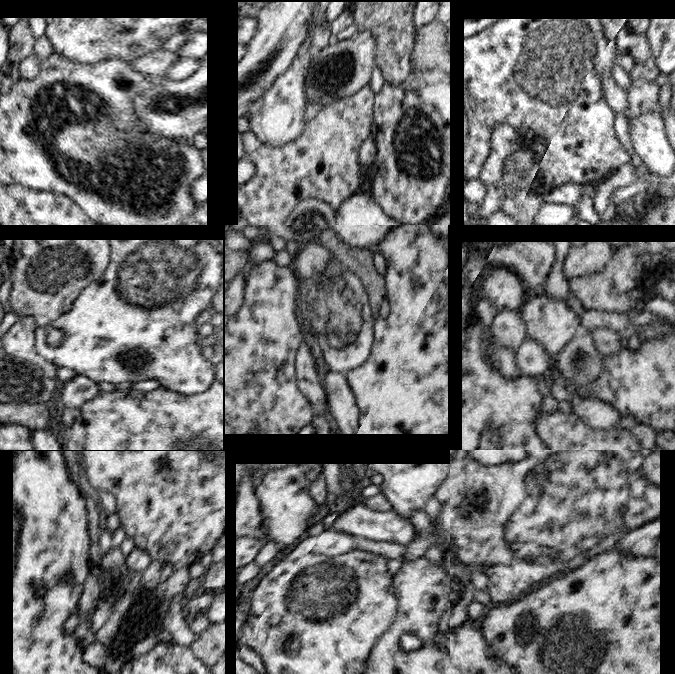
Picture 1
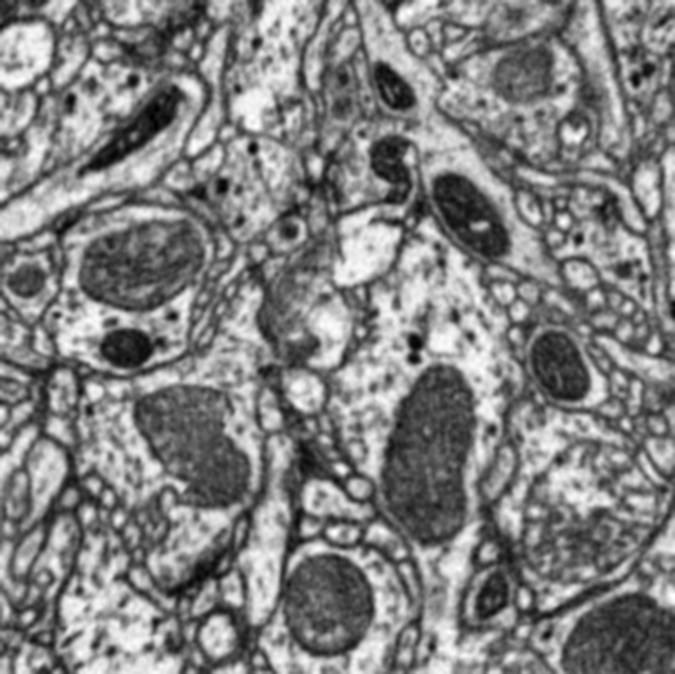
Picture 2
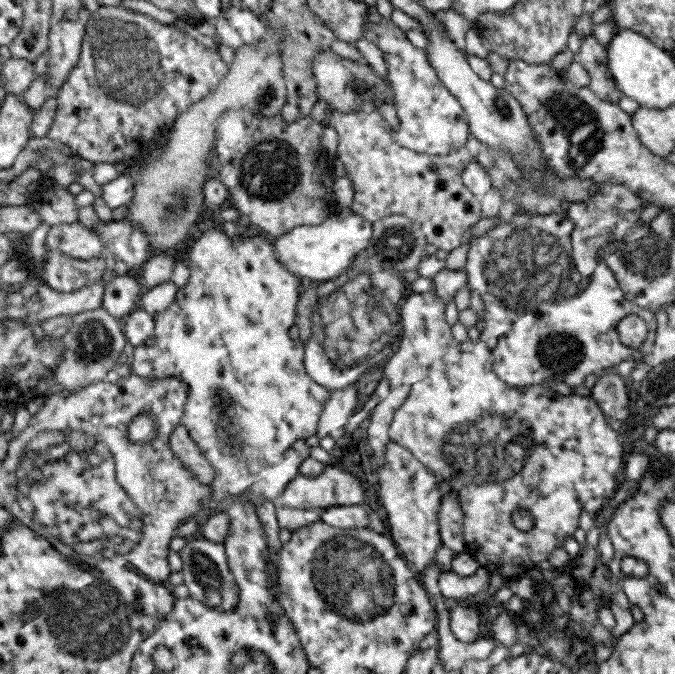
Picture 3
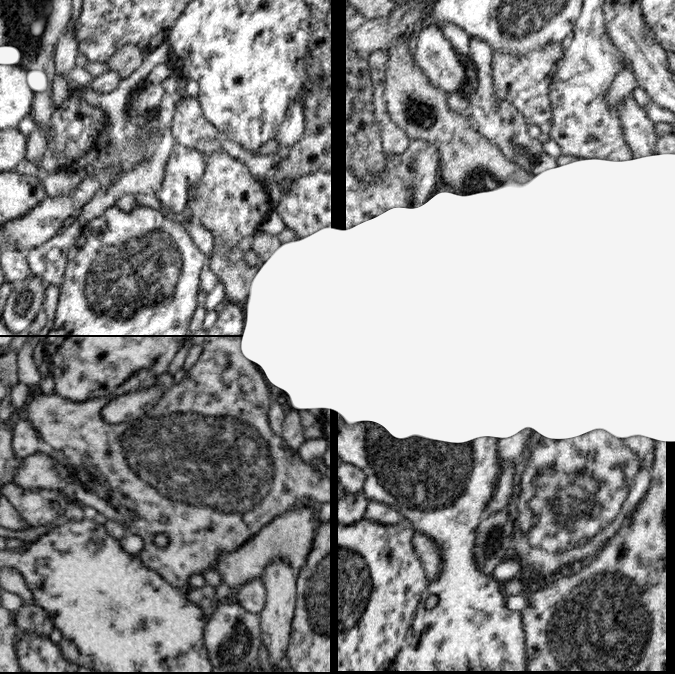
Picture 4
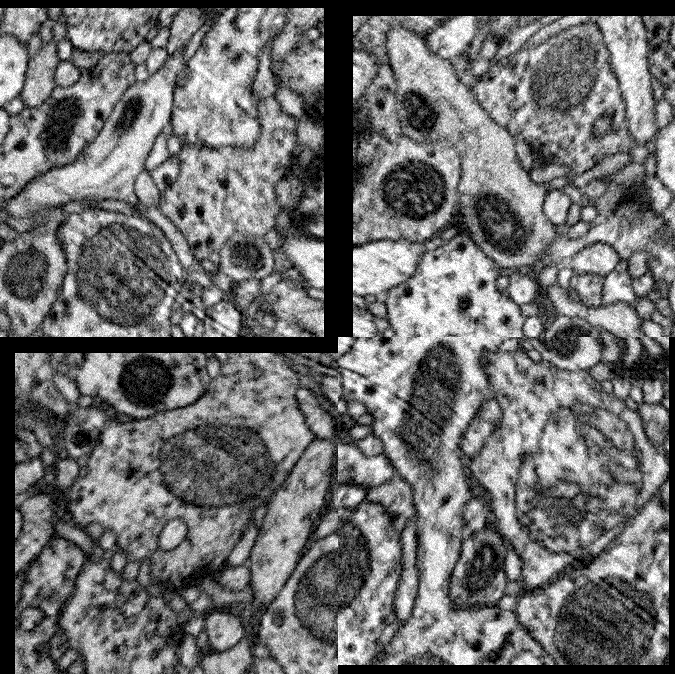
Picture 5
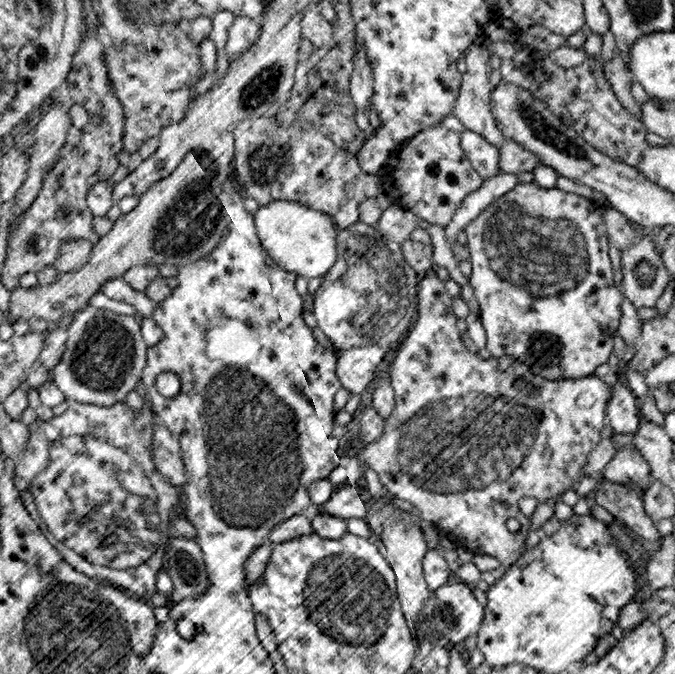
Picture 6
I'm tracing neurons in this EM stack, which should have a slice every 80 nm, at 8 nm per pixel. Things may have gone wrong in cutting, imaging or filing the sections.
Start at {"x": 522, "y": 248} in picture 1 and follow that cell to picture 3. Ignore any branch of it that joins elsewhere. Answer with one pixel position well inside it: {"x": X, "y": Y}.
{"x": 128, "y": 243}

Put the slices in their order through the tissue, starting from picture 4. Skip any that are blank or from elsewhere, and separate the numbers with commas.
4, 6, 2, 5, 3, 1

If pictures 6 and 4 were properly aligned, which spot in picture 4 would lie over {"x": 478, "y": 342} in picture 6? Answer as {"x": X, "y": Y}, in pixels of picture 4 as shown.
{"x": 180, "y": 363}

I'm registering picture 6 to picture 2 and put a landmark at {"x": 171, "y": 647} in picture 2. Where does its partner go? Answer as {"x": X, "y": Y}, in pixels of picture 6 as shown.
{"x": 500, "y": 616}

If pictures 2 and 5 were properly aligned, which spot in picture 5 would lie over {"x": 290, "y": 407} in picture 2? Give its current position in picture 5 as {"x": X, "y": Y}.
{"x": 329, "y": 406}

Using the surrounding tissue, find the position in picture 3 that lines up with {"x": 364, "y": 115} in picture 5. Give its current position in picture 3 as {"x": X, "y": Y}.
{"x": 315, "y": 105}

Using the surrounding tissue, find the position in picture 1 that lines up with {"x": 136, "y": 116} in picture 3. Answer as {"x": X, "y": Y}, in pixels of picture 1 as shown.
{"x": 548, "y": 115}

